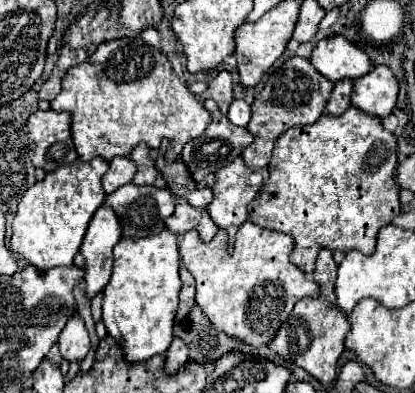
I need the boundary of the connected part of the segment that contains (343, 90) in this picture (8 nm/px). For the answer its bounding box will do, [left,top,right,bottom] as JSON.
[326,79,352,115]

